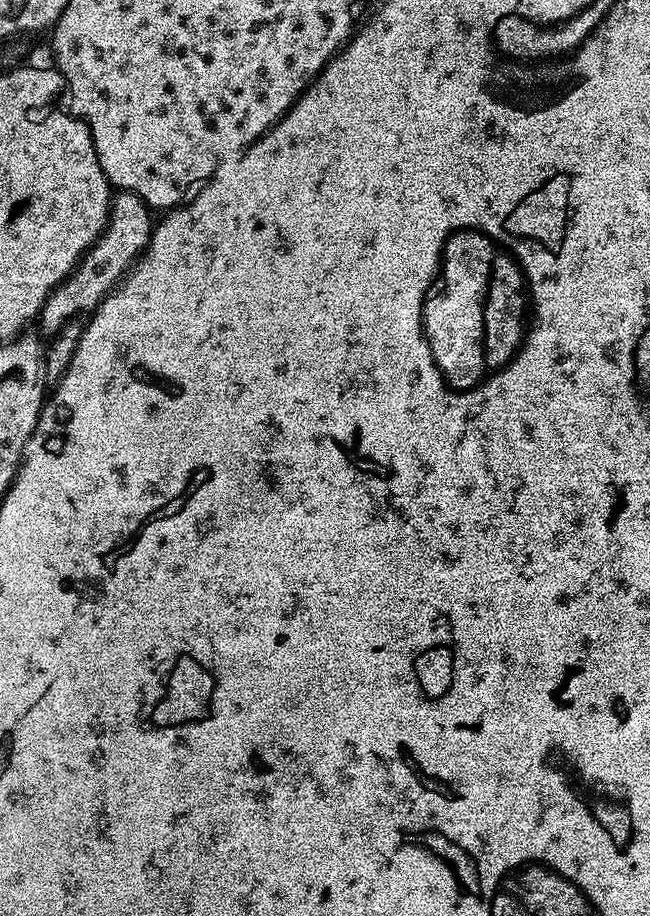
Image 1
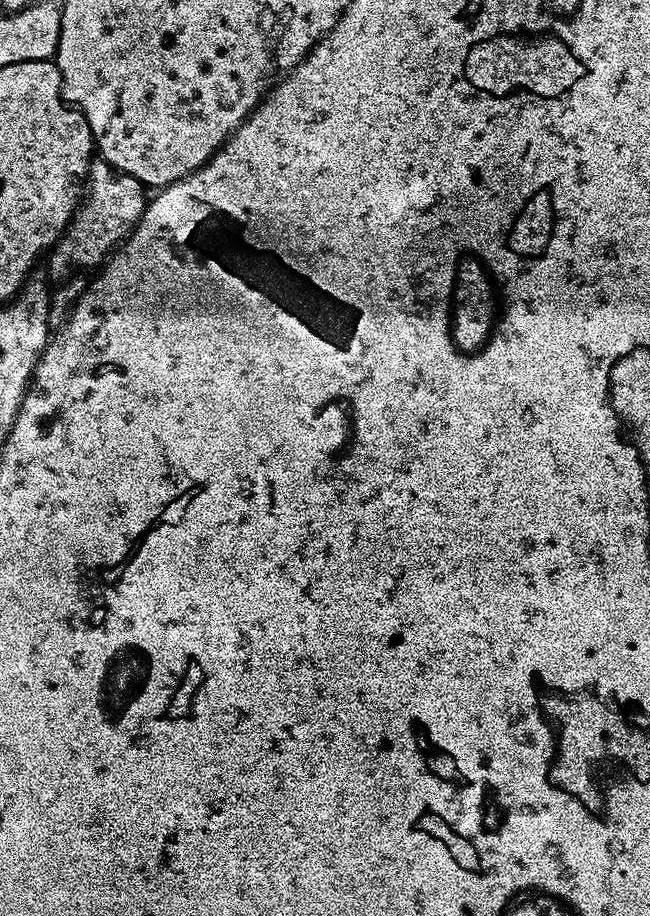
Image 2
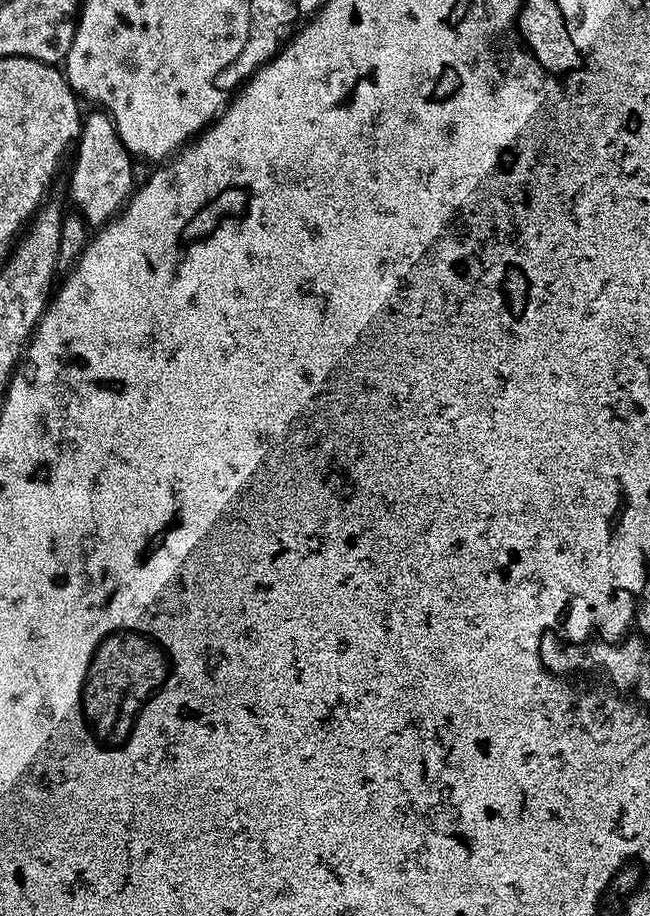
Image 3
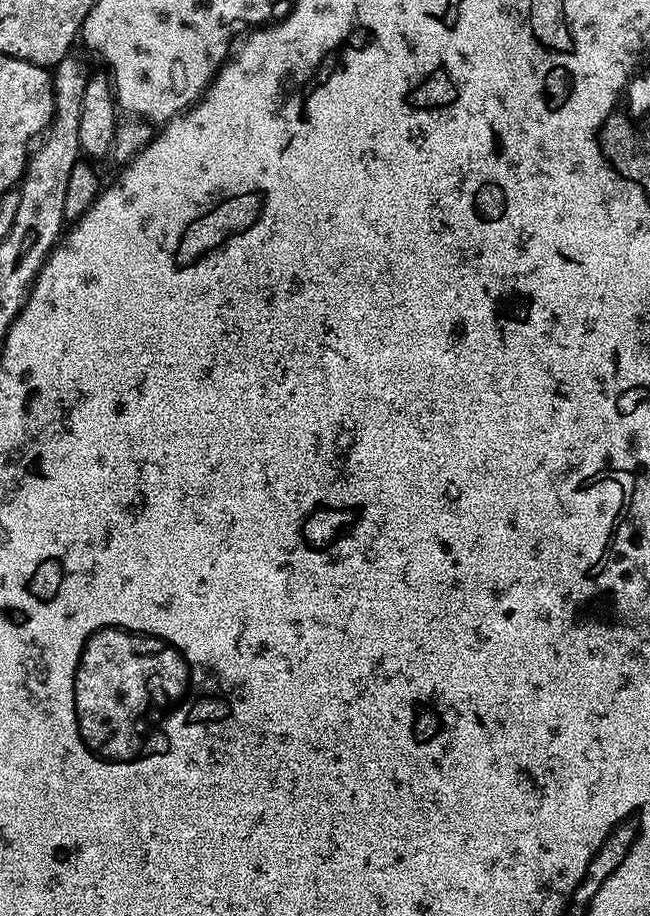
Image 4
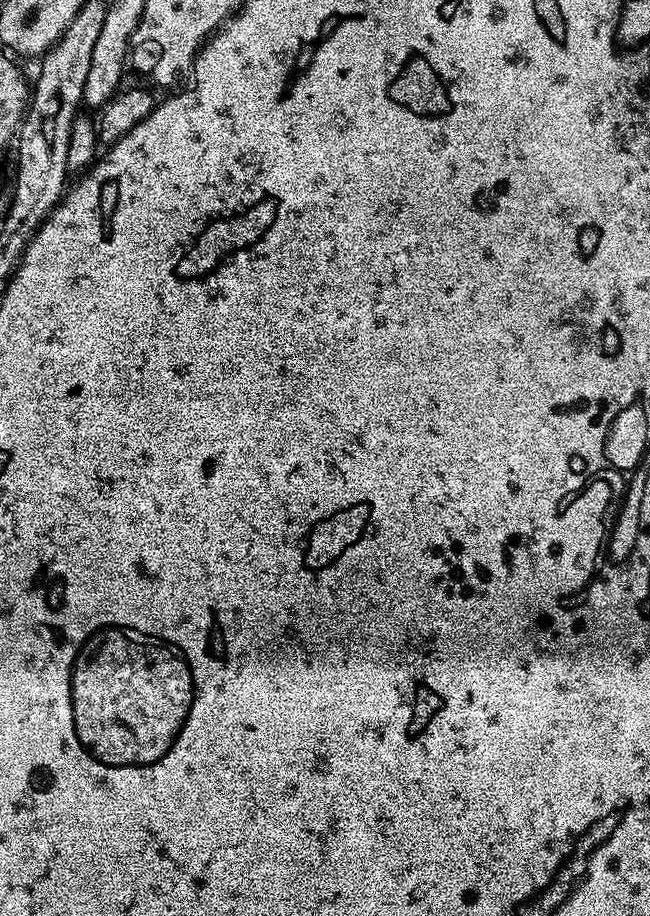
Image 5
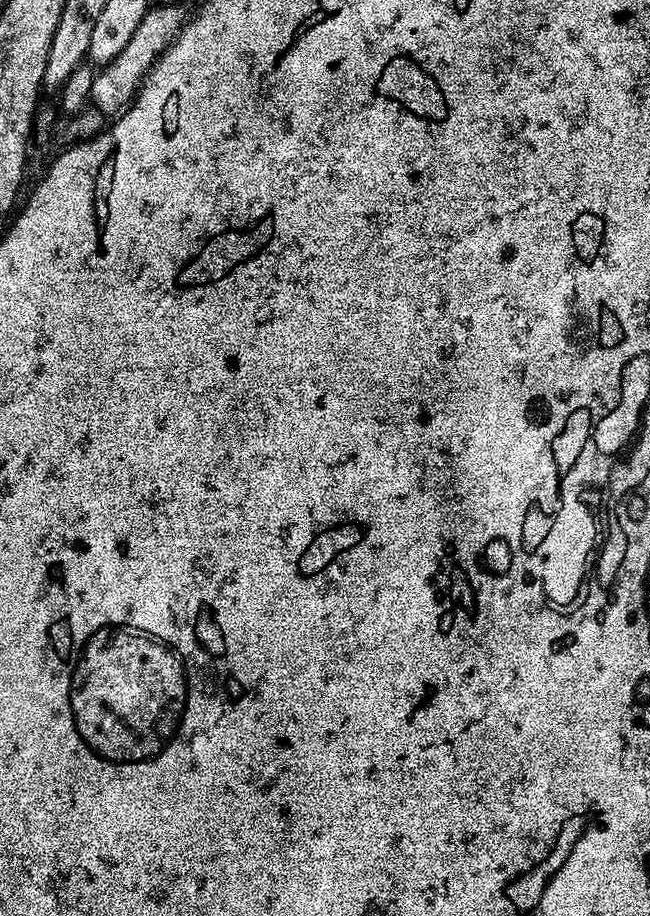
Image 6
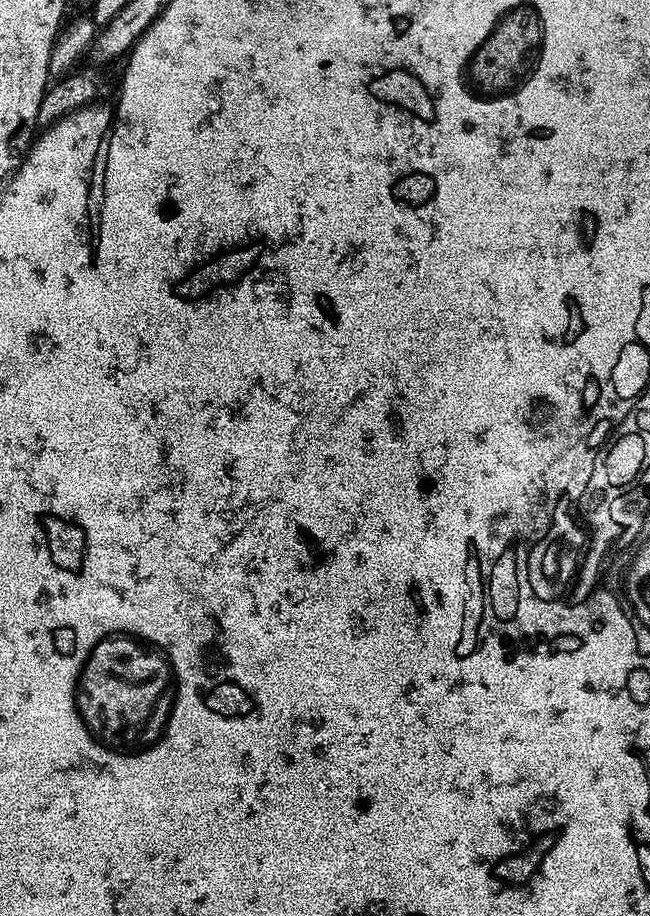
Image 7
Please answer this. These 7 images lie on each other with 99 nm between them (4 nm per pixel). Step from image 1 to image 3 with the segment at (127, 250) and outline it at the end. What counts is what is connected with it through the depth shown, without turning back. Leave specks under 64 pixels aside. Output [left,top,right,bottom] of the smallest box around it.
[68,110,134,230]

